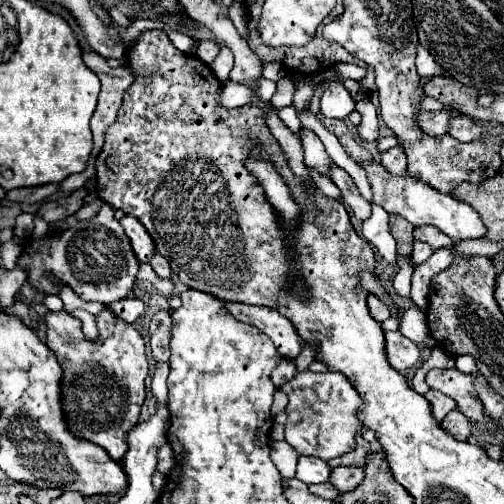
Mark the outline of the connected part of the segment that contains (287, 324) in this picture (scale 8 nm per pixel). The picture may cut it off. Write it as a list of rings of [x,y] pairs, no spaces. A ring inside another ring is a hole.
[[[230,302],[228,310],[236,316],[236,320],[246,322],[256,326],[260,332],[264,332],[276,346],[276,350],[284,358],[296,358],[302,342],[288,318],[284,318],[278,310],[274,308],[264,308],[264,306],[248,306],[240,302]]]

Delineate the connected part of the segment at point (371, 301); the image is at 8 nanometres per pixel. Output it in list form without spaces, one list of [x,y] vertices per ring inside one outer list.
[[[368,296],[368,310],[376,322],[384,322],[386,318],[390,318],[388,308],[384,308],[384,304],[380,304],[380,300],[376,300],[374,296]]]

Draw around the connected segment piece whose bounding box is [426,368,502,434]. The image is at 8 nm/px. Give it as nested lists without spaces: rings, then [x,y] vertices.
[[[456,368],[450,370],[430,370],[426,376],[426,382],[430,388],[450,396],[456,400],[458,408],[472,420],[478,422],[486,428],[488,434],[494,434],[496,430],[502,428],[502,424],[494,418],[490,418],[484,408],[482,402],[478,398],[478,390],[474,386],[474,376],[472,374],[464,374]]]

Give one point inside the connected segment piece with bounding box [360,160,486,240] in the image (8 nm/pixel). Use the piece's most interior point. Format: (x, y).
(406, 196)

